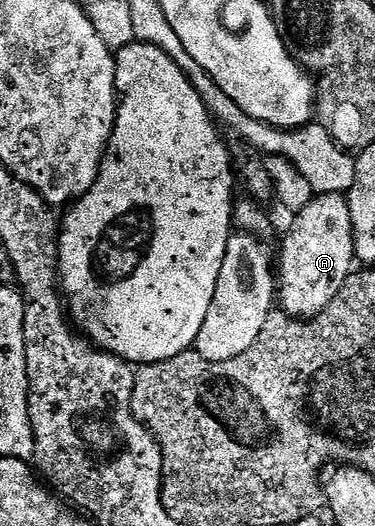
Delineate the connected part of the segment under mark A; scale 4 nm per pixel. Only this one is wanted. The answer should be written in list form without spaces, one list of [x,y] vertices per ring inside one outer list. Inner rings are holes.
[[[317,194],[292,220],[281,246],[279,306],[290,318],[308,320],[323,313],[354,273],[351,212],[345,194]]]

